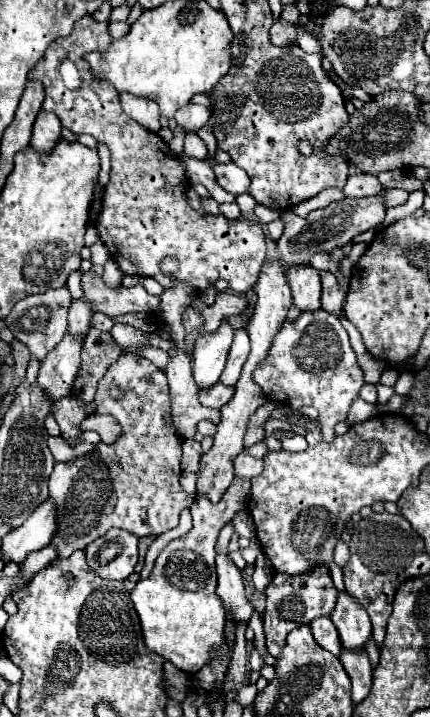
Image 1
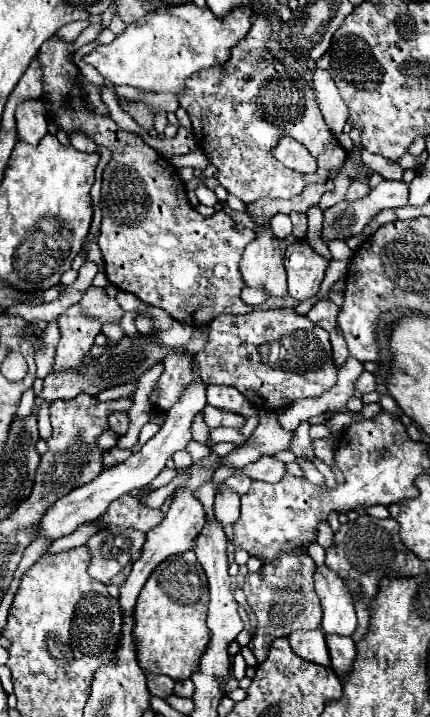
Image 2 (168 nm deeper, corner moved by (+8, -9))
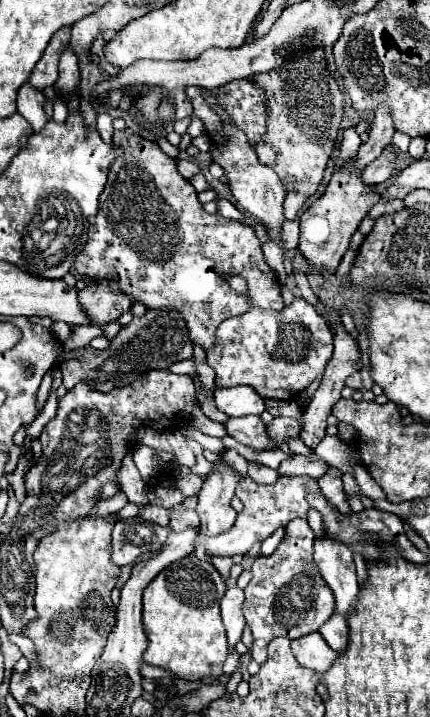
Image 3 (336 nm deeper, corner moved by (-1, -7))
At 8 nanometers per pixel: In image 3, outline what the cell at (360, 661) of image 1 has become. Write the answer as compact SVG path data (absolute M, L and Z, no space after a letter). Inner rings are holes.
M337 613L319 629L323 639L329 643L329 647L337 653L343 653L349 645L349 627L343 617L337 617Z

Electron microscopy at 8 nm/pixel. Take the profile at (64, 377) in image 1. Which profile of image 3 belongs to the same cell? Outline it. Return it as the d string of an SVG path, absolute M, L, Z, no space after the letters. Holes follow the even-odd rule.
M97 283L79 291L79 303L93 325L107 325L117 321L125 311L131 309L131 299L127 295L113 293L111 287L101 287Z

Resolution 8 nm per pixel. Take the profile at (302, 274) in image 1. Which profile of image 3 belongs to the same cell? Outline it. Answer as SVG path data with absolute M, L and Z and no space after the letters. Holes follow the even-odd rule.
M347 163L343 171L331 177L325 193L301 215L299 251L307 259L307 263L319 271L335 271L339 267L345 251L349 249L351 235L357 231L367 211L375 205L375 197L371 197L375 189L367 189L363 181L359 181L359 175L351 173L351 163Z

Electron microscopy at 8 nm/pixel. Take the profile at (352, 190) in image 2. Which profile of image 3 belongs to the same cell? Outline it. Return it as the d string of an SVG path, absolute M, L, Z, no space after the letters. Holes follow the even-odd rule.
M387 147L379 159L375 159L365 167L365 171L361 173L361 179L367 187L377 187L383 181L391 179L393 167L395 167L395 153L391 151L391 147Z

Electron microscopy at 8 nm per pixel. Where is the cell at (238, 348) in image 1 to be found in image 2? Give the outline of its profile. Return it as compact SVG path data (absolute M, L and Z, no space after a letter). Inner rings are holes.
M208 385L206 399L208 399L208 405L222 409L222 411L232 411L232 413L238 413L242 417L256 415L256 407L242 393L238 393L234 387Z

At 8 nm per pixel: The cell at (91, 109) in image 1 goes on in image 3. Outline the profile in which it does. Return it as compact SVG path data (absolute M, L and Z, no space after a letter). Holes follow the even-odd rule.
M129 129L113 133L115 147L123 149L123 155L109 169L109 181L99 199L99 213L91 217L89 239L85 243L83 253L79 253L75 267L79 273L91 275L95 279L113 277L119 287L143 301L149 309L177 309L187 325L191 341L199 343L203 349L209 349L215 343L215 329L229 317L243 315L253 307L265 309L283 309L281 285L275 273L267 269L263 261L263 253L259 249L259 239L255 229L243 225L239 221L225 219L217 213L207 213L203 205L197 201L197 191L193 185L179 175L177 161L161 151L161 147L153 141L147 141ZM229 275L243 275L249 283L249 297L237 295L229 283Z

